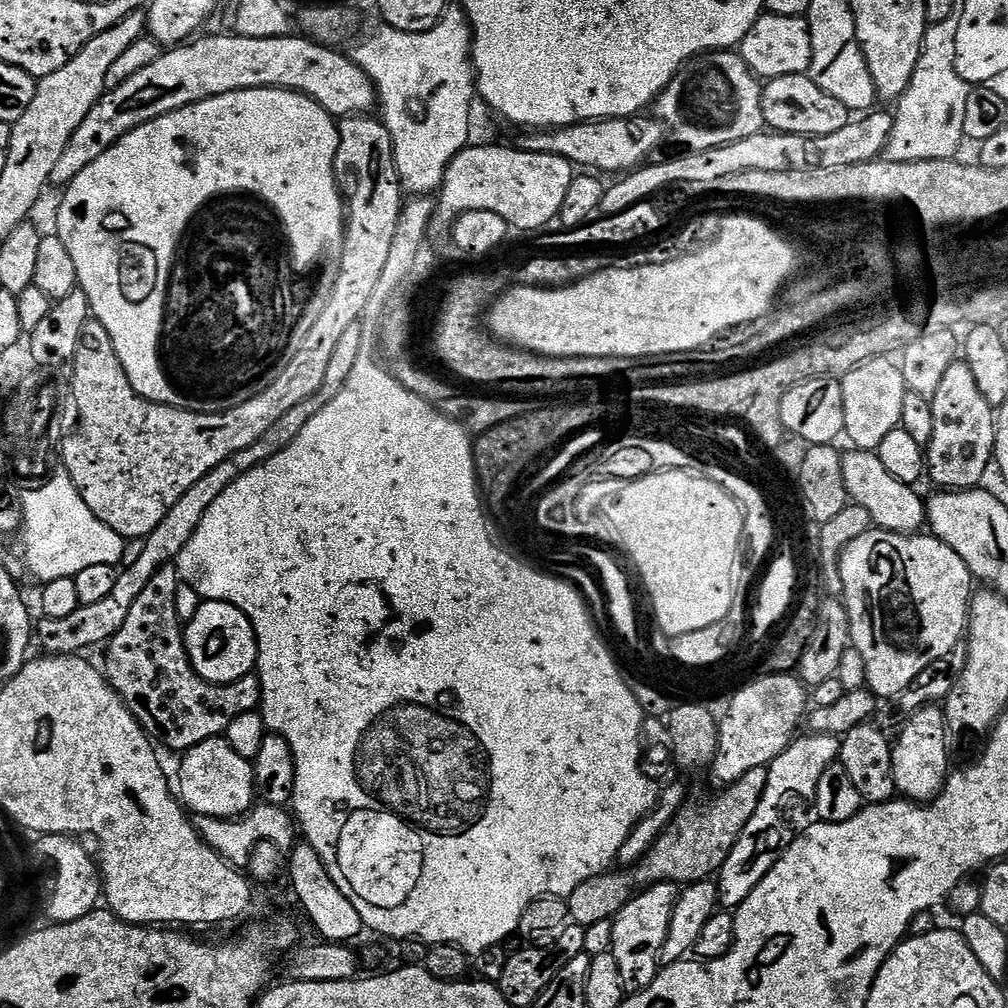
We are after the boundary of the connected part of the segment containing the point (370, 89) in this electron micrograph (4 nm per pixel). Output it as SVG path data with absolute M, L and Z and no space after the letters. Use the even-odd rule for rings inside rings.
M235 34L203 36L183 46L172 46L161 51L160 57L150 62L150 66L138 70L134 78L126 78L122 86L107 89L98 103L92 107L90 114L82 118L82 126L74 130L66 150L62 150L62 158L58 158L58 163L54 165L51 183L66 186L71 180L78 178L78 174L82 174L82 170L86 170L86 166L90 166L94 158L102 158L102 154L106 154L106 150L110 150L110 146L117 144L130 130L179 108L190 106L194 102L202 102L218 94L230 94L234 90L281 88L287 92L301 92L303 96L309 96L314 102L318 102L318 106L322 106L334 118L368 114L377 107L378 97L372 80L357 66L351 55L344 53L343 56L340 53L343 51L335 47L317 44L303 34L289 34L278 38L246 38Z

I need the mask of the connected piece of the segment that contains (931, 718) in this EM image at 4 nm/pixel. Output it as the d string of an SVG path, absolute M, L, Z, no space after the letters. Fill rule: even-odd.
M929 706L914 713L895 737L892 757L894 758L894 782L897 793L913 802L931 802L939 796L944 782L950 775L948 768L948 725L944 723L944 710L940 706Z

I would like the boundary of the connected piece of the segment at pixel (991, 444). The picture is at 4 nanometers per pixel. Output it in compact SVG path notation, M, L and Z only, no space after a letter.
M957 358L933 394L934 434L926 446L926 472L940 490L977 487L996 455L996 412L986 402L970 366Z

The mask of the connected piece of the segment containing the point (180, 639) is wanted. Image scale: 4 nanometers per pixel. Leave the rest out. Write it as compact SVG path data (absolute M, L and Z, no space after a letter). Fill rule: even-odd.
M172 566L160 568L158 574L150 578L146 590L138 594L137 601L130 608L122 630L118 630L116 637L108 641L108 657L102 663L102 671L107 676L108 683L121 696L149 737L161 745L164 743L166 747L173 748L177 754L198 746L198 742L206 742L215 736L223 737L230 722L234 722L238 714L257 711L261 702L261 684L257 675L244 676L234 683L223 685L211 684L194 670L184 645L184 628L176 605L181 583L179 572Z

